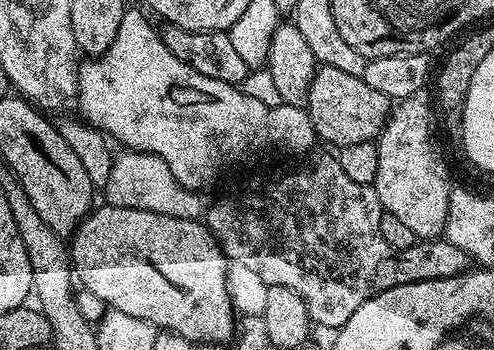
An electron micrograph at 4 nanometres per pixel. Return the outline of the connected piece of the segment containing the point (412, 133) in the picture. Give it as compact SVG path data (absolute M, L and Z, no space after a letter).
M405 97L391 108L386 126L376 138L378 154L373 186L377 204L385 212L396 215L419 239L432 241L445 234L452 182L438 162L434 137L430 134L430 105L424 98Z

